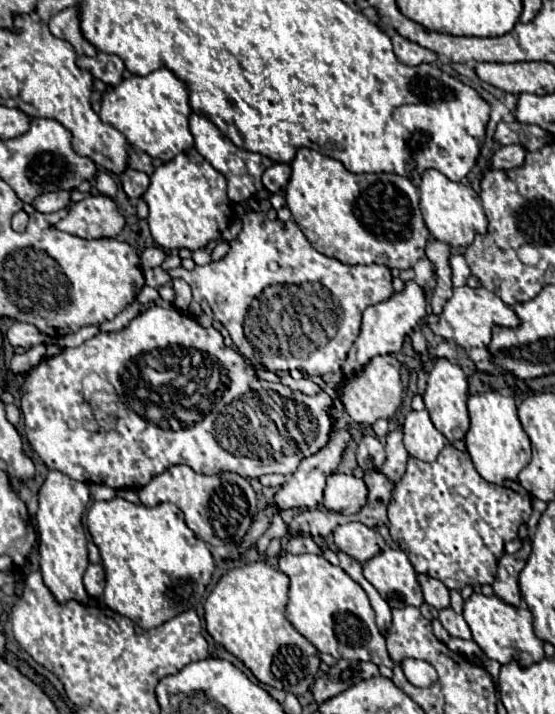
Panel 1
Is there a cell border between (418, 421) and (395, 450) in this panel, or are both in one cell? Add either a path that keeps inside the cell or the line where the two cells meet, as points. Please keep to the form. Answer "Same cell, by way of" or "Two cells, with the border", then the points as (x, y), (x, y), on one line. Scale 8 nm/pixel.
Two cells, with the border (400, 423), (403, 432), (404, 448), (408, 451), (409, 457)

